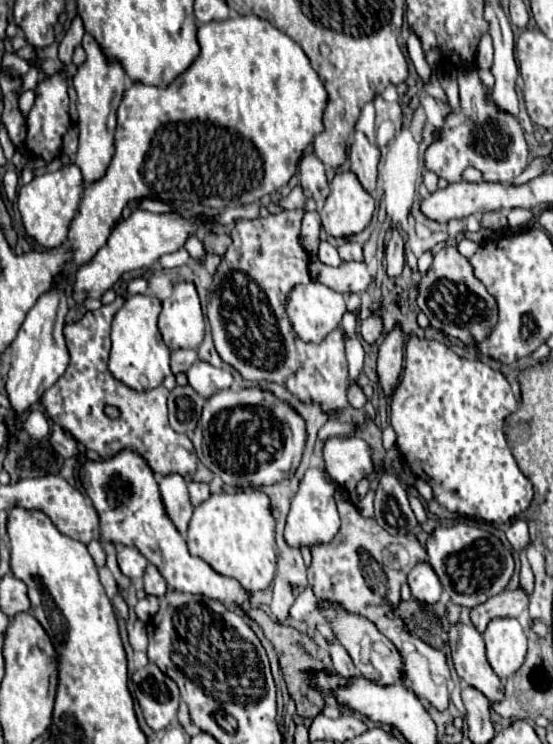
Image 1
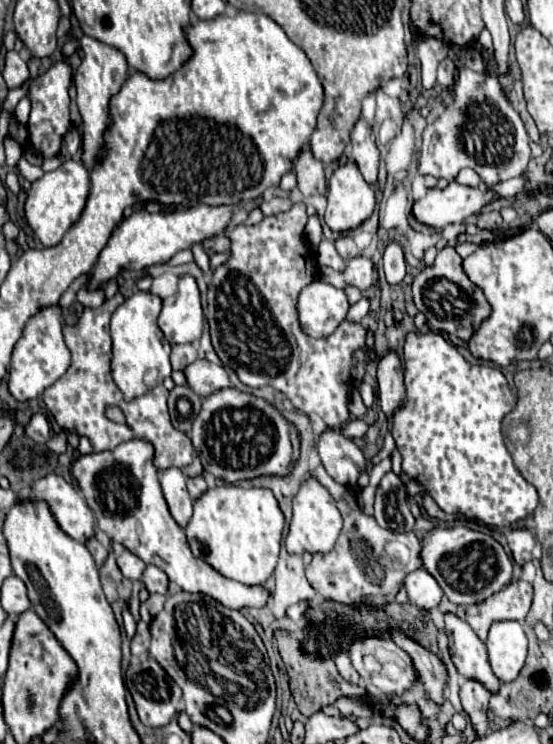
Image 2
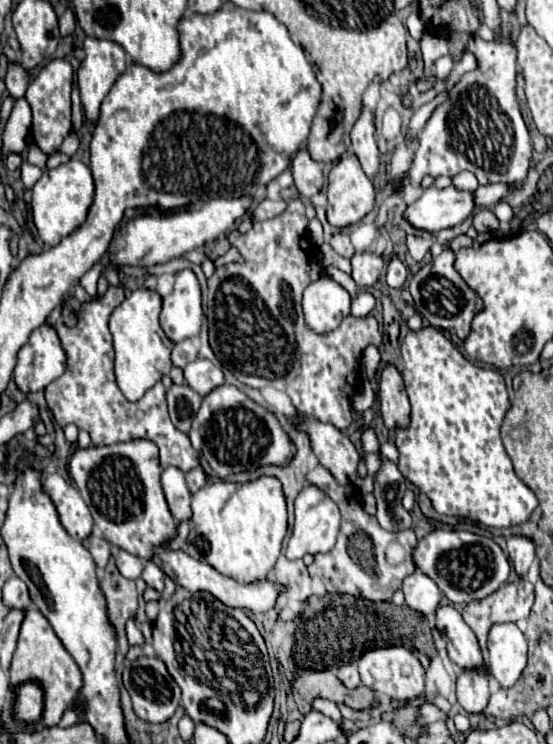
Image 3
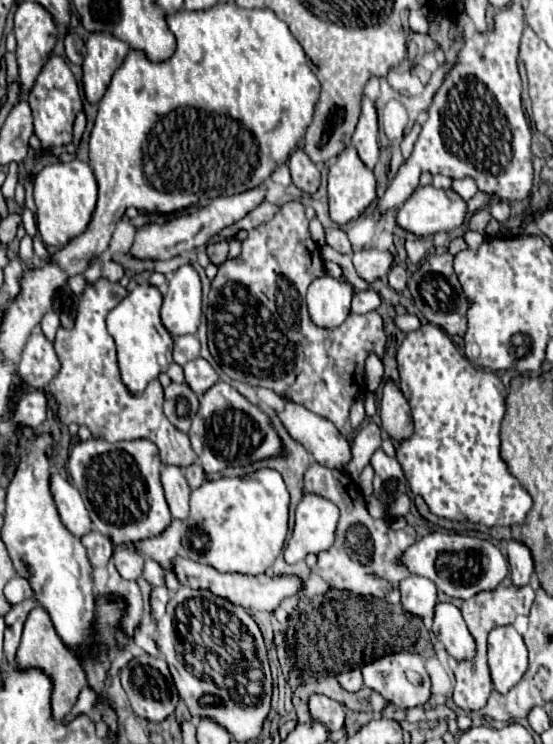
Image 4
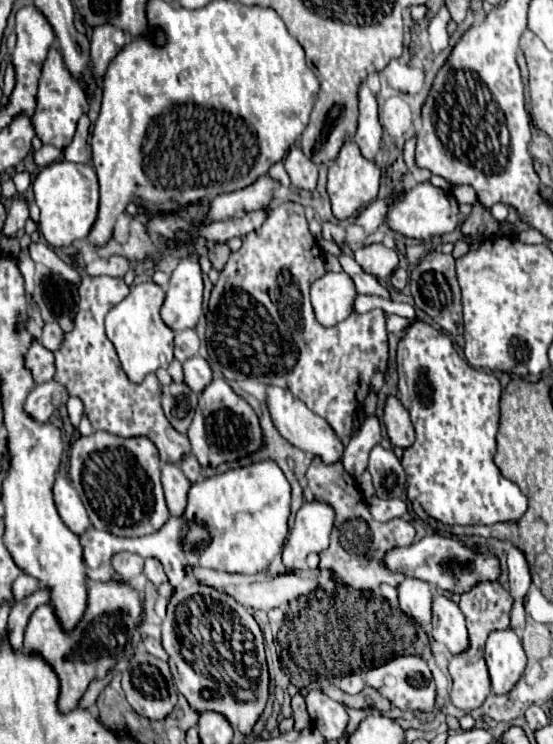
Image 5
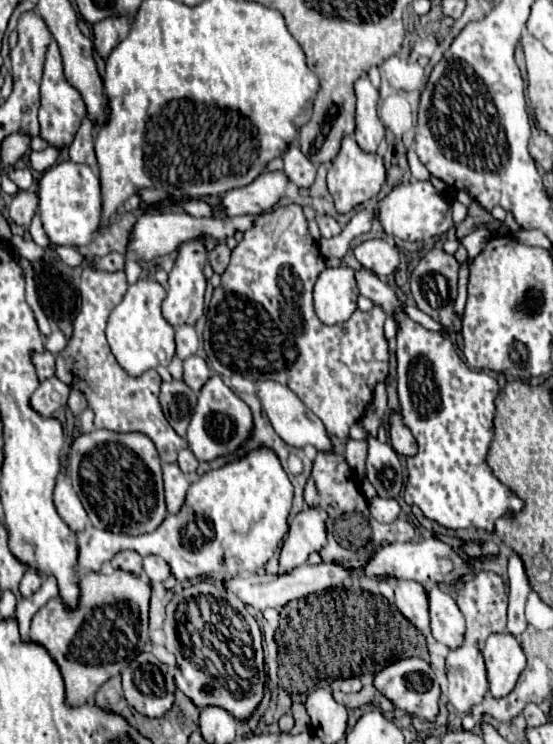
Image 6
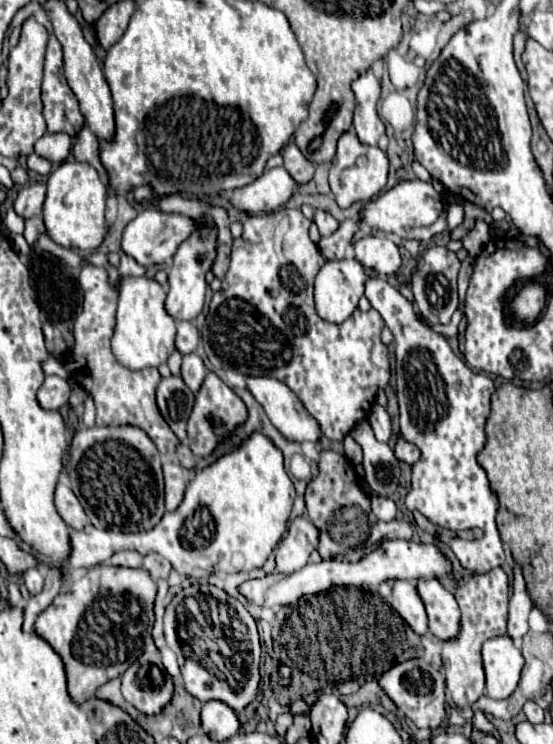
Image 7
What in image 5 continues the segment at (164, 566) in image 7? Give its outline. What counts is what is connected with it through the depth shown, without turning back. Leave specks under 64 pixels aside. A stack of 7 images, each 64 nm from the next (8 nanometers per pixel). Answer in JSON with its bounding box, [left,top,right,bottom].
[144,558,166,586]

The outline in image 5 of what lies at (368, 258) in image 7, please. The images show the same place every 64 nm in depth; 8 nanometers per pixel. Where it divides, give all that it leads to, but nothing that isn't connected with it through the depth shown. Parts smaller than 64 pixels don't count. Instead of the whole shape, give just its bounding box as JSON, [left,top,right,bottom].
[354,244,398,278]

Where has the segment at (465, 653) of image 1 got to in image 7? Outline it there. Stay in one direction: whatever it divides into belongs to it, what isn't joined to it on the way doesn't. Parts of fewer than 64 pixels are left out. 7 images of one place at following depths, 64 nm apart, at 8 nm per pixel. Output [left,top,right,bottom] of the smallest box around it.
[416,580,460,640]

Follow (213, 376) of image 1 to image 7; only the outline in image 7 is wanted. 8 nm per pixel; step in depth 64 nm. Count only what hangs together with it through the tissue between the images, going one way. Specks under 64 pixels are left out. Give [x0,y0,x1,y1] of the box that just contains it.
[182,354,208,394]

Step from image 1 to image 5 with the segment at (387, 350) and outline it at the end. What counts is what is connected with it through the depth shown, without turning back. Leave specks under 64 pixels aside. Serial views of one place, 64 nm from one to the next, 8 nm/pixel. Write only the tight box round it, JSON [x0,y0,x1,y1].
[384,396,414,448]

